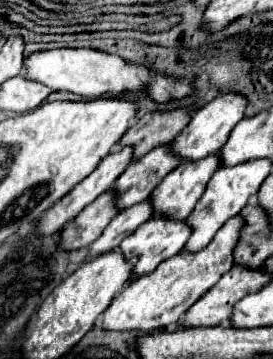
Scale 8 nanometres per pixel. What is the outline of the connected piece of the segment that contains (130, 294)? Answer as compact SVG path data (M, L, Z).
M236 215L222 225L222 229L214 235L210 245L202 251L182 251L180 255L162 261L152 273L132 279L128 287L124 287L120 295L116 295L110 307L104 311L104 319L100 321L100 325L112 331L150 331L158 327L174 327L182 319L182 315L200 299L200 295L210 291L216 285L216 281L220 281L220 275L224 275L234 265L232 251L236 249L242 229L244 221Z

